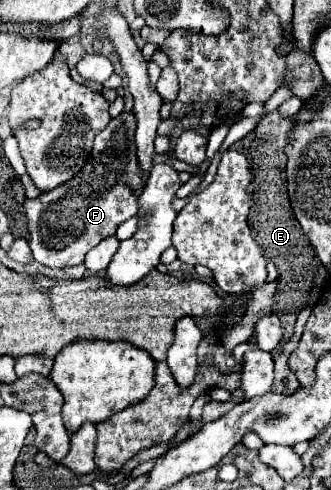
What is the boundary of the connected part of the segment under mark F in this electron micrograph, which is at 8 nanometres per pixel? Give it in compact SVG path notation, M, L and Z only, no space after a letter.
M123 111L111 123L95 137L93 153L89 155L83 171L79 171L73 179L67 183L55 187L53 191L43 193L37 199L25 201L25 213L27 213L27 229L29 229L29 247L33 251L35 261L47 265L47 267L71 267L83 263L83 257L89 249L93 249L103 239L115 235L117 227L133 217L137 213L137 201L143 185L141 167L137 163L137 147L135 147L135 117L133 113Z

